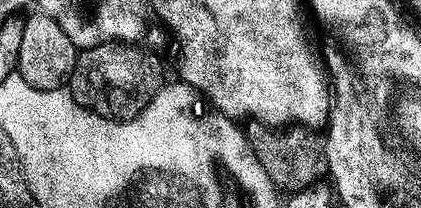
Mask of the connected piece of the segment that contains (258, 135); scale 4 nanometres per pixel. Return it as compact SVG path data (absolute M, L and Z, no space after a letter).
M247 121L244 133L248 143L249 153L254 153L256 161L262 165L262 170L267 179L273 182L275 187L282 192L302 190L319 179L324 170L324 146L314 135L313 129L301 124L290 124L285 128L279 128L274 124Z

